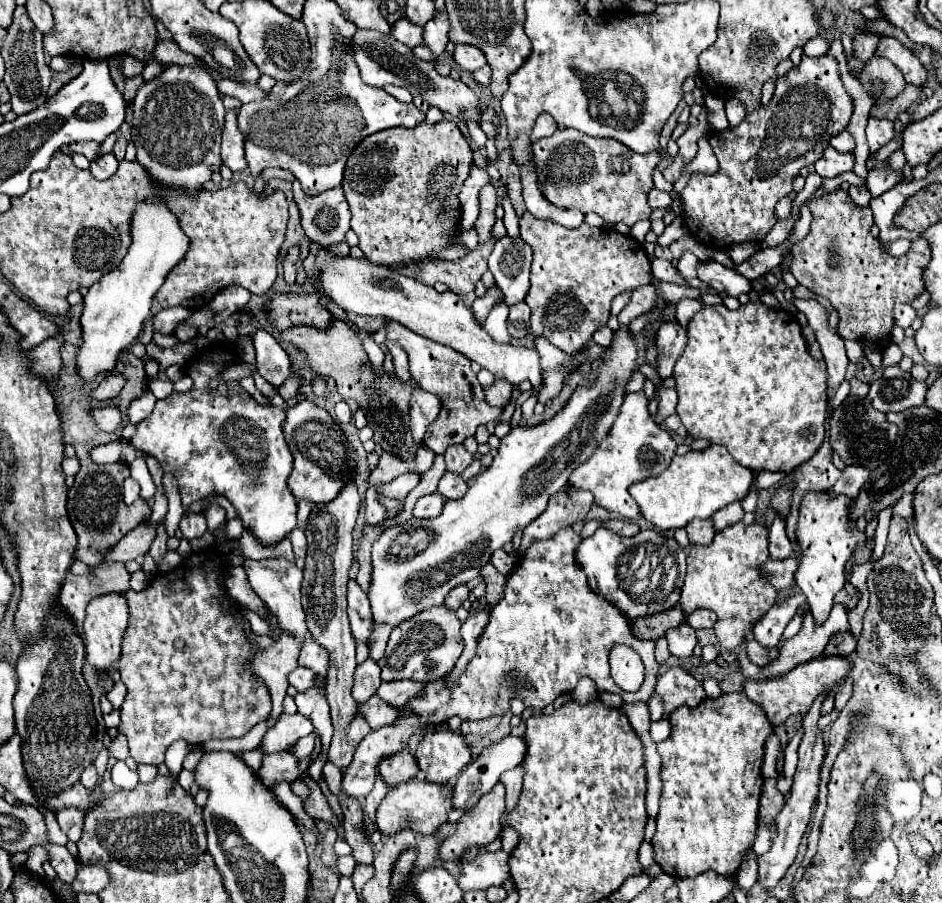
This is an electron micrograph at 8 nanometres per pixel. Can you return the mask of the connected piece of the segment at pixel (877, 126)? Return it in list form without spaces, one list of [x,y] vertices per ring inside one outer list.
[[[870,118],[866,126],[866,138],[868,138],[870,152],[880,150],[884,144],[888,144],[894,138],[894,122]]]

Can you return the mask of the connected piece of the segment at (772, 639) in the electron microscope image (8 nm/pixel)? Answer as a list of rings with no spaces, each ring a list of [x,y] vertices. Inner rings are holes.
[[[796,594],[784,604],[772,606],[754,626],[752,626],[752,636],[754,640],[764,646],[764,648],[776,648],[782,640],[782,632],[788,626],[788,622],[794,618],[800,606],[806,604],[804,594]]]

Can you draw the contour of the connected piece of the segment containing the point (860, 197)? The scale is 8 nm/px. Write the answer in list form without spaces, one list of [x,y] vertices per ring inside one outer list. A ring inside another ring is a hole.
[[[850,186],[848,194],[850,194],[850,198],[852,198],[858,206],[864,206],[864,208],[870,204],[870,198],[872,198],[866,188],[856,188],[856,186]]]

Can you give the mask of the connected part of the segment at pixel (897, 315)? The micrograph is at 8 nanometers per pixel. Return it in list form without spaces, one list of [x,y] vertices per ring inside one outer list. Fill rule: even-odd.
[[[896,304],[894,306],[894,322],[900,326],[900,328],[908,328],[916,318],[916,312],[910,304]]]

